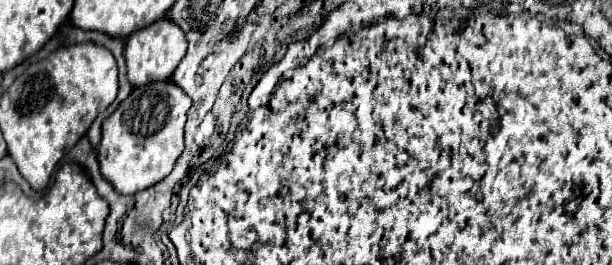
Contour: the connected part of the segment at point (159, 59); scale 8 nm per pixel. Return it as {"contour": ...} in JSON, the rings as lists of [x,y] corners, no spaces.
{"contour":[[[158,19],[156,23],[136,31],[130,35],[126,41],[124,57],[126,57],[126,67],[128,67],[128,81],[134,87],[154,83],[154,81],[168,81],[182,61],[186,53],[186,37],[178,25],[174,25],[170,19]]]}

